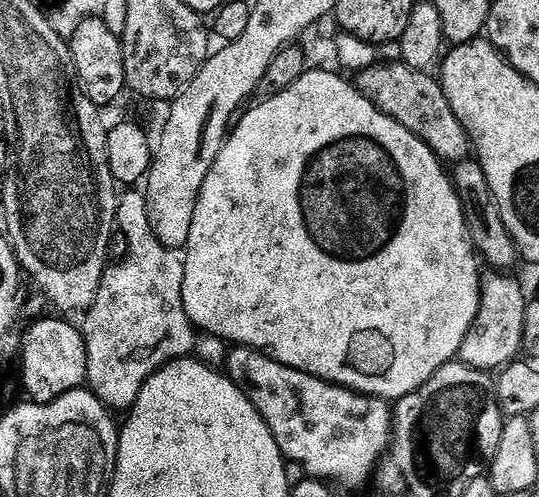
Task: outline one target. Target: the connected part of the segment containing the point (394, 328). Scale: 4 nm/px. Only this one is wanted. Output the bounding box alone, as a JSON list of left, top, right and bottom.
[183,69,481,400]

